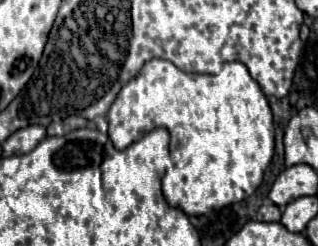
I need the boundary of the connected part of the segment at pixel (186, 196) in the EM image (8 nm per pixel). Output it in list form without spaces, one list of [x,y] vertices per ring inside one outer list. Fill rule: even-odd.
[[[153,58],[145,62],[141,72],[131,78],[115,98],[109,114],[109,138],[117,150],[137,142],[153,128],[167,128],[171,134],[173,166],[163,176],[163,196],[171,208],[187,216],[201,216],[217,208],[241,202],[251,196],[273,158],[273,114],[259,84],[251,78],[241,62],[227,62],[219,74],[189,74],[173,66],[169,60]]]

